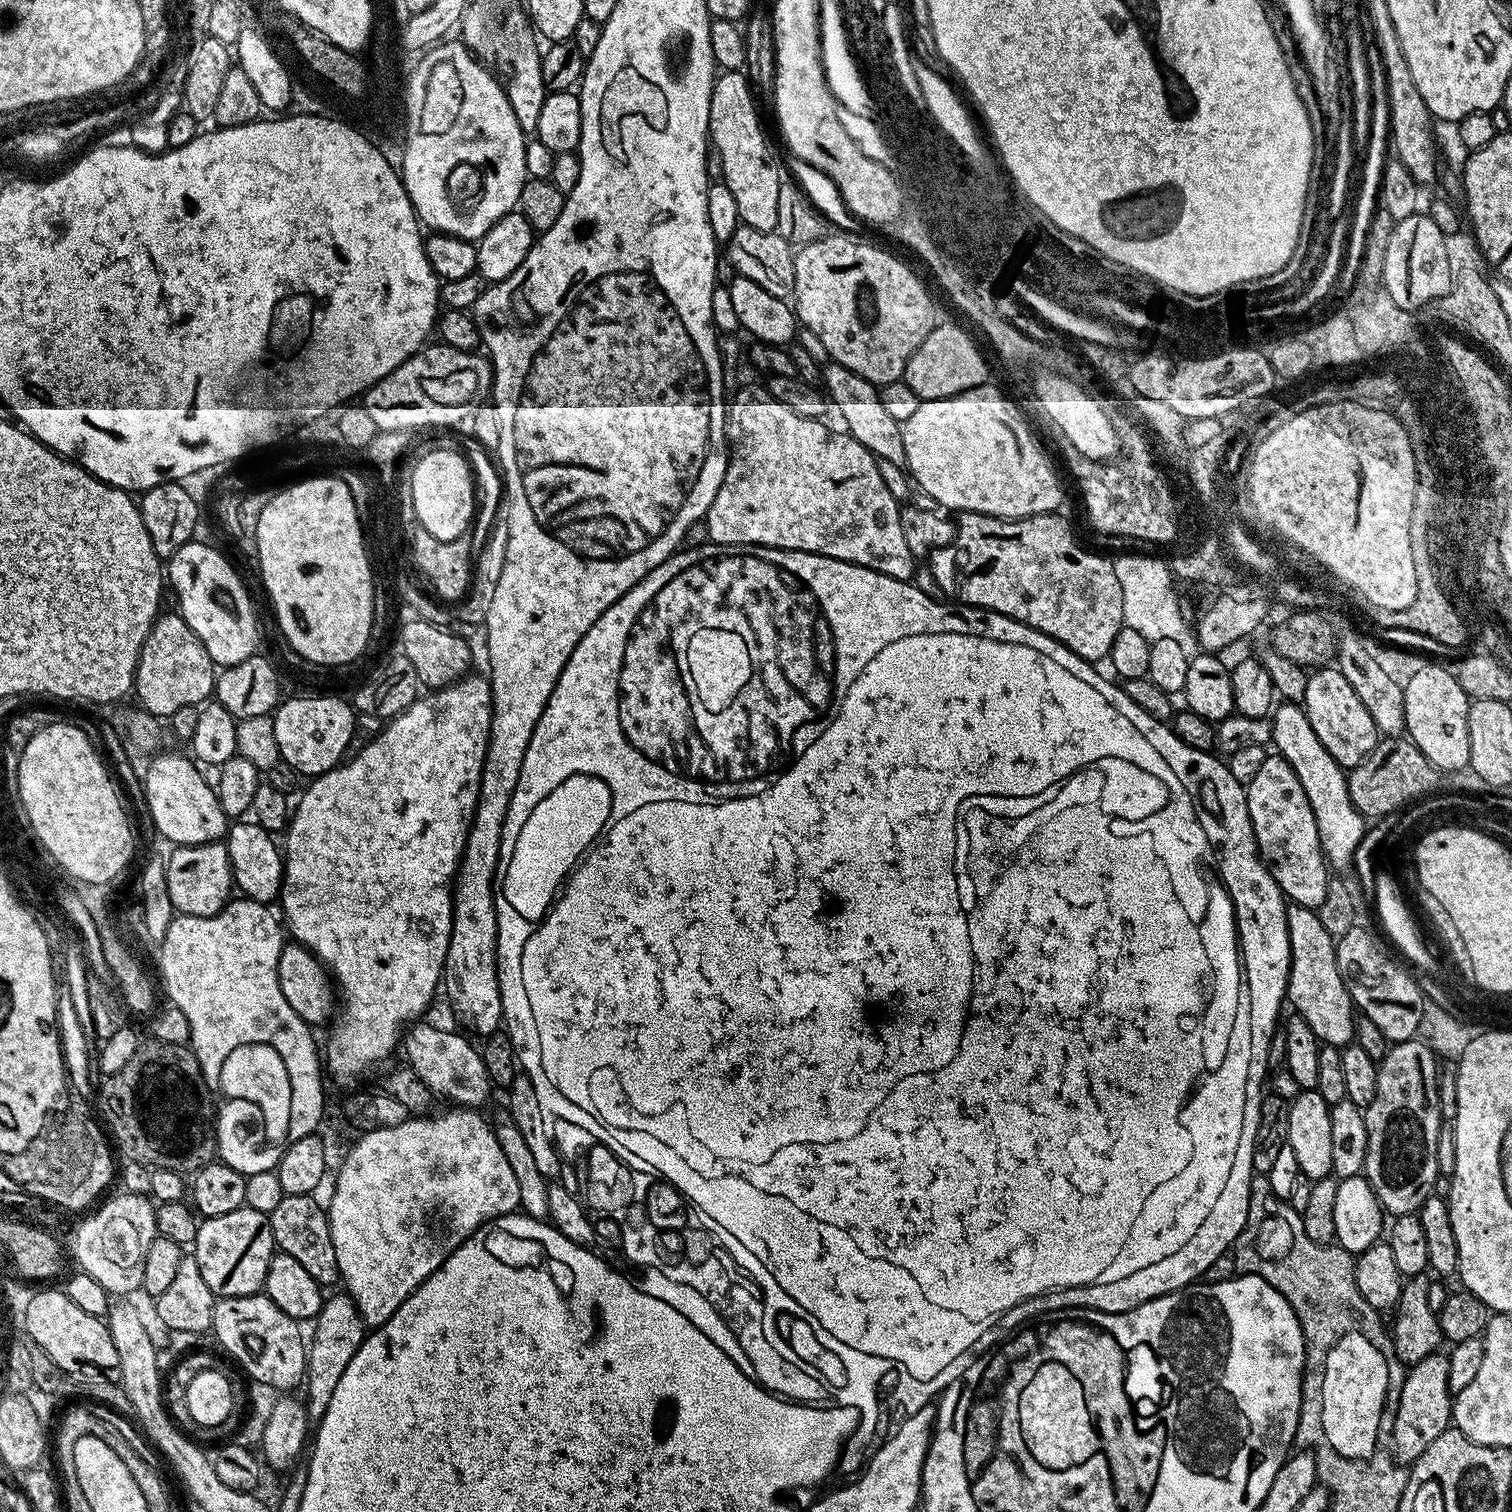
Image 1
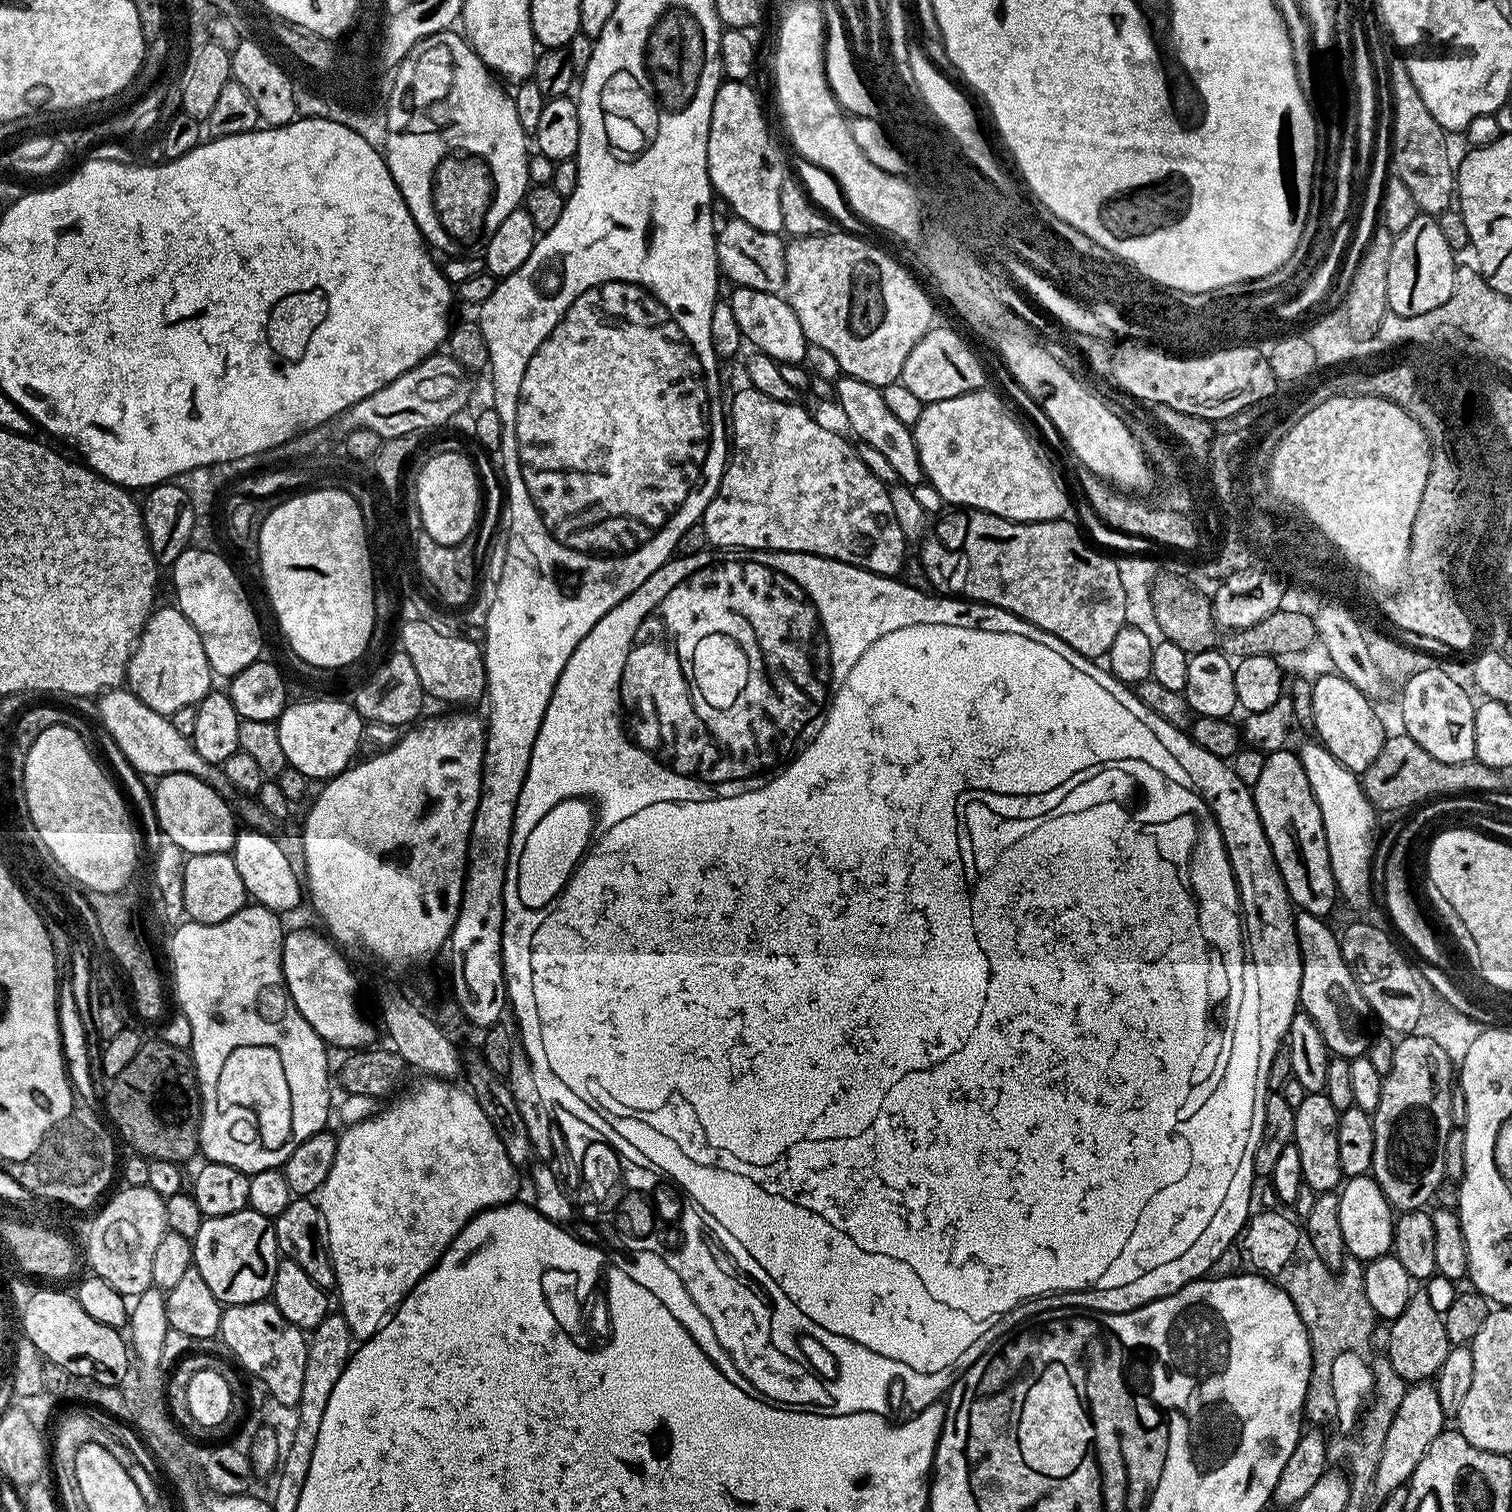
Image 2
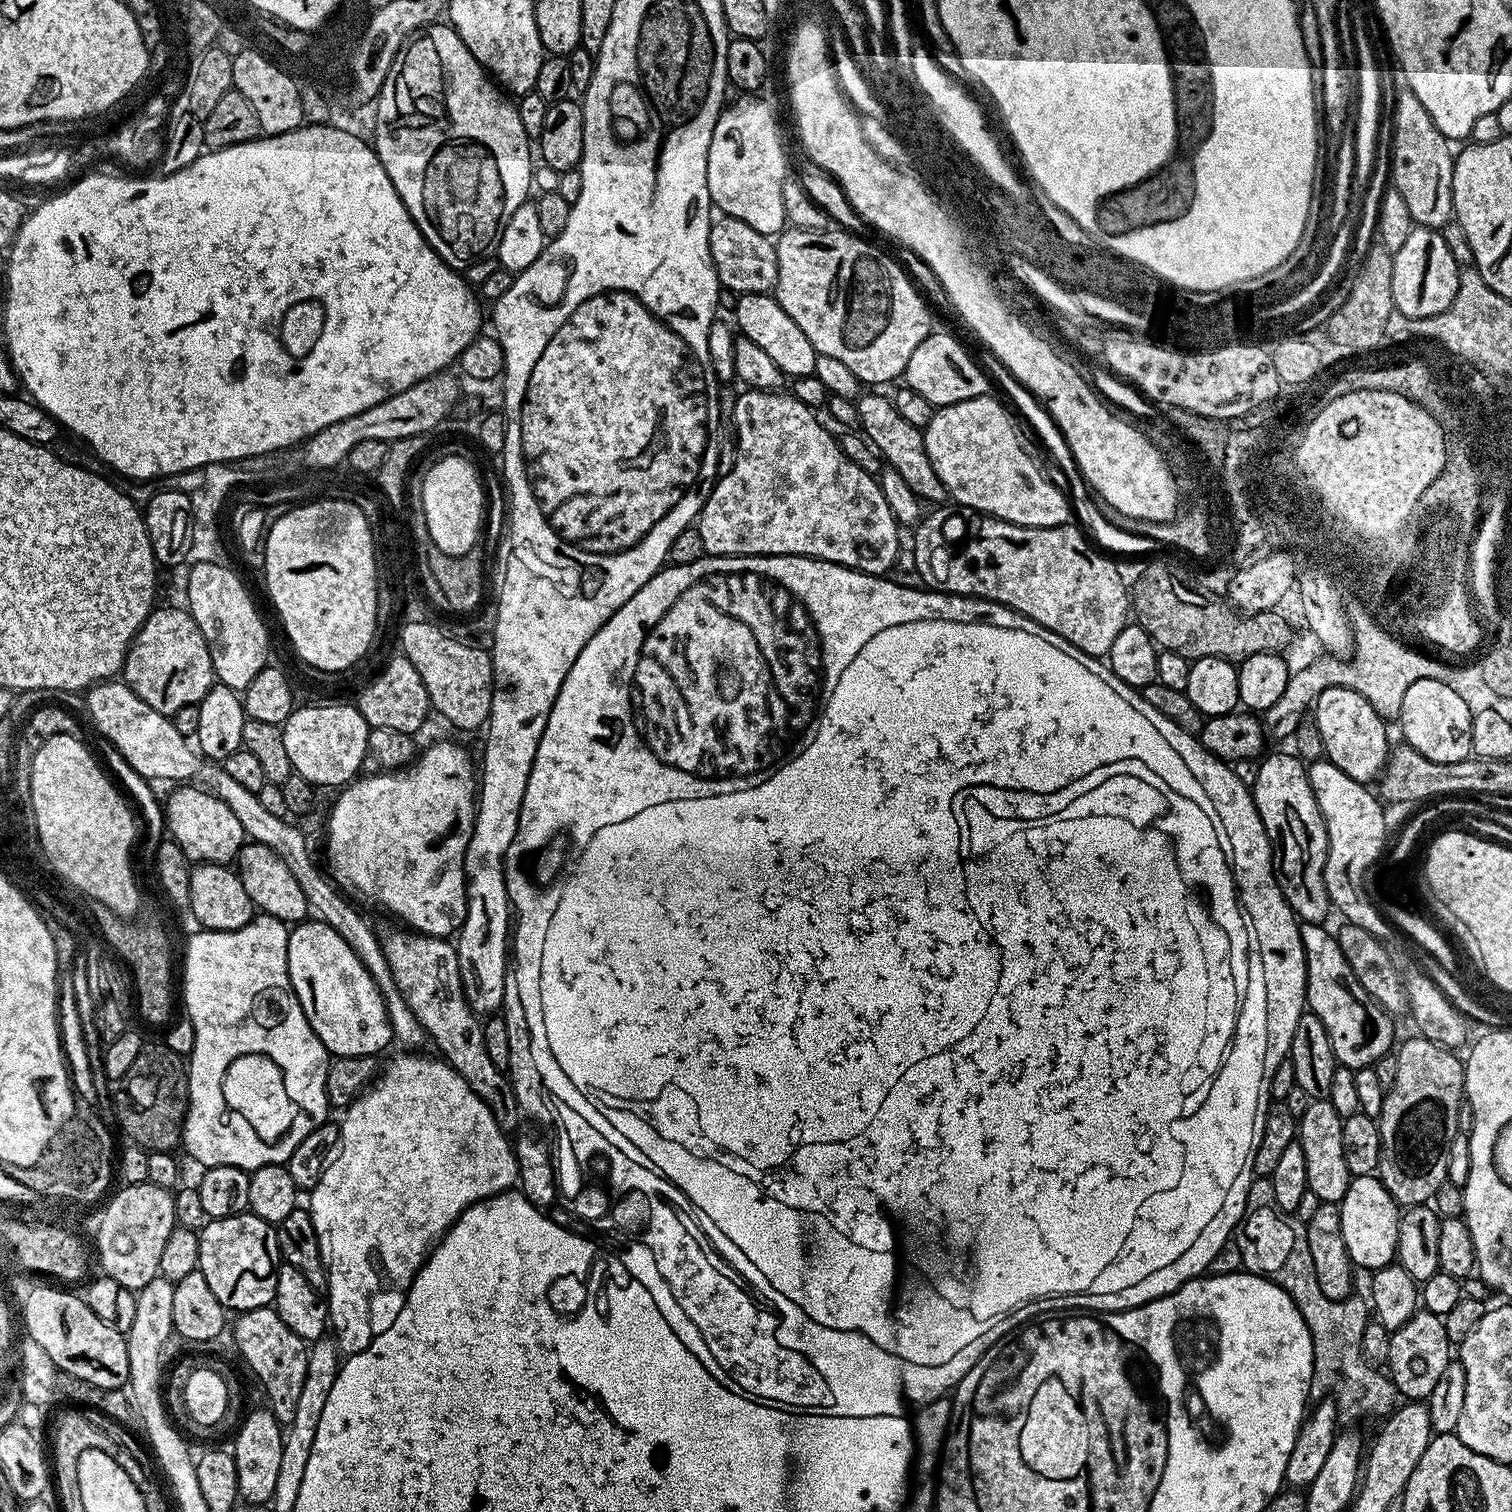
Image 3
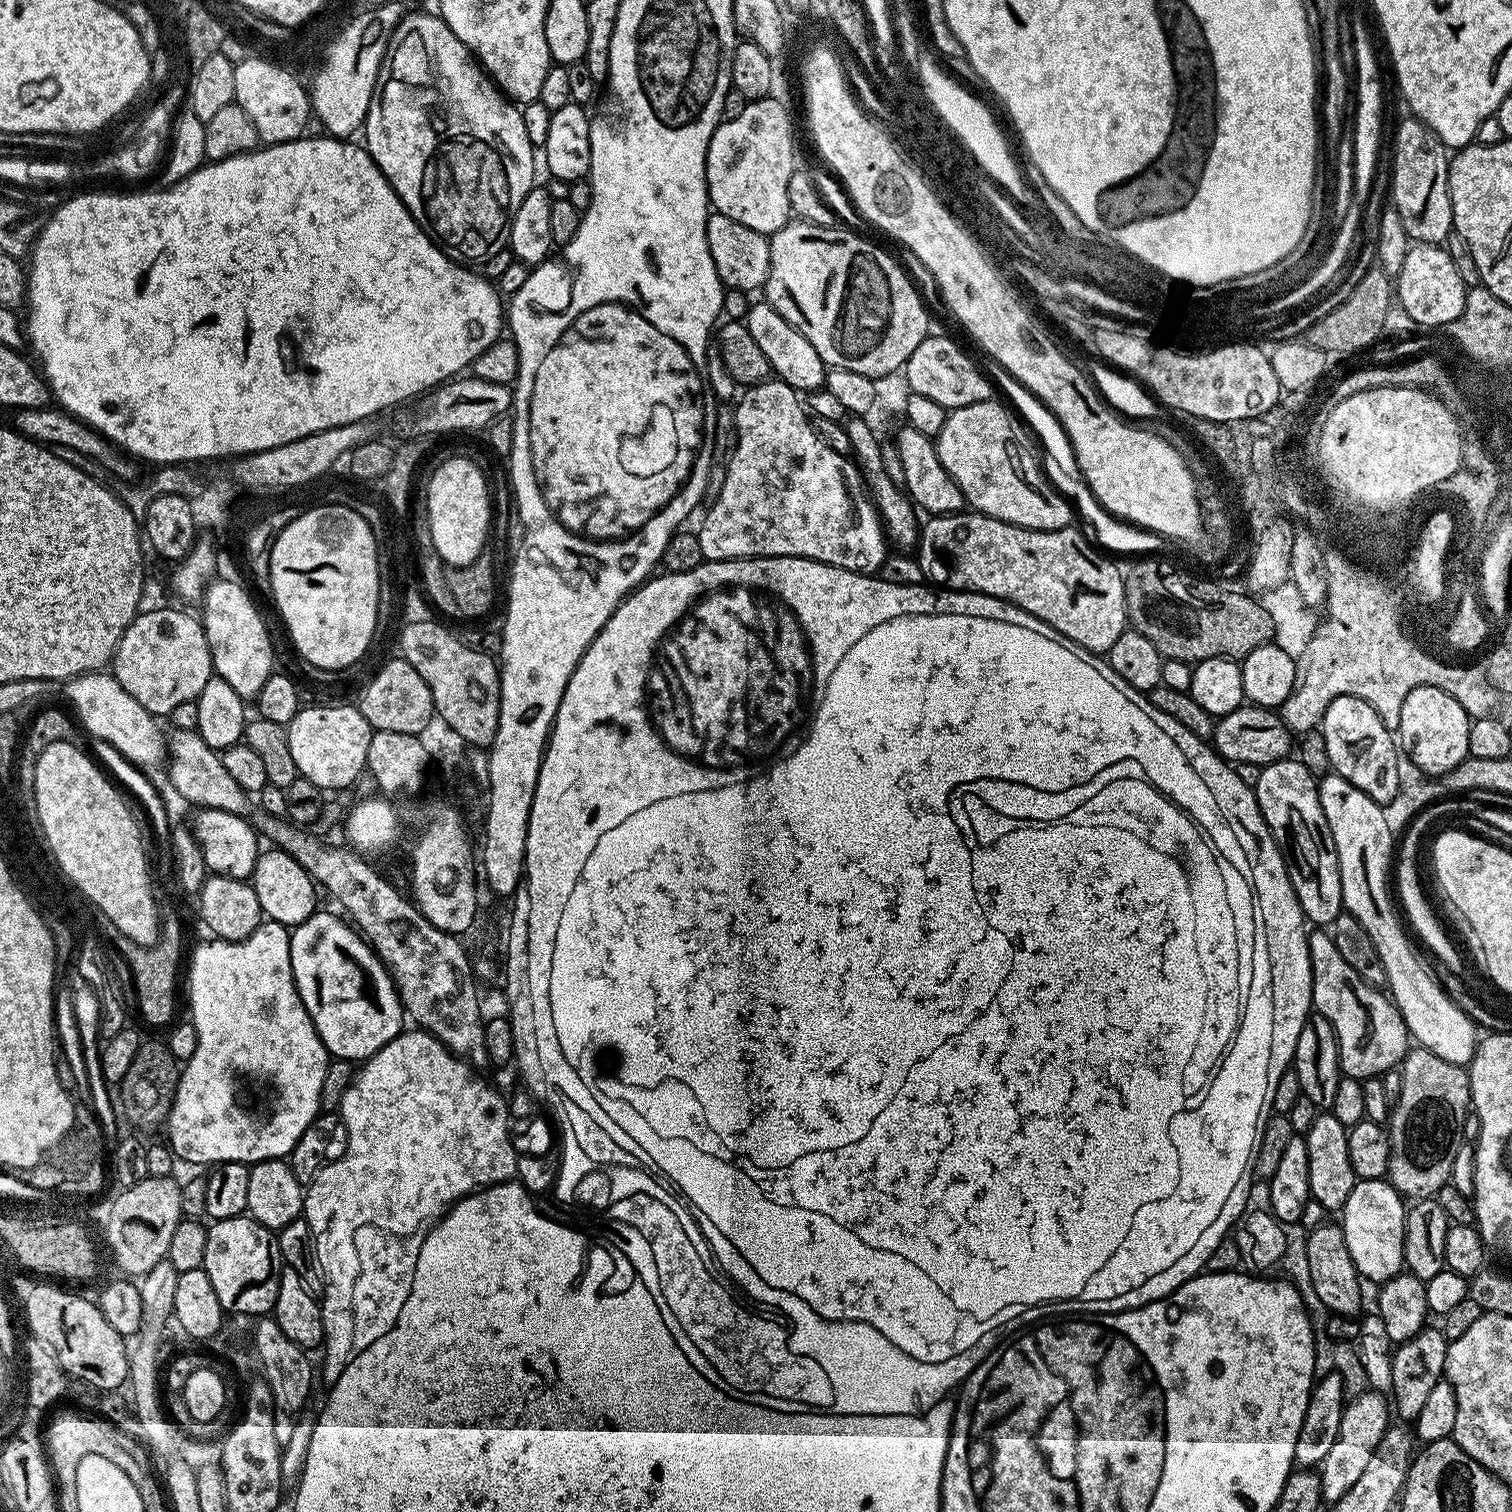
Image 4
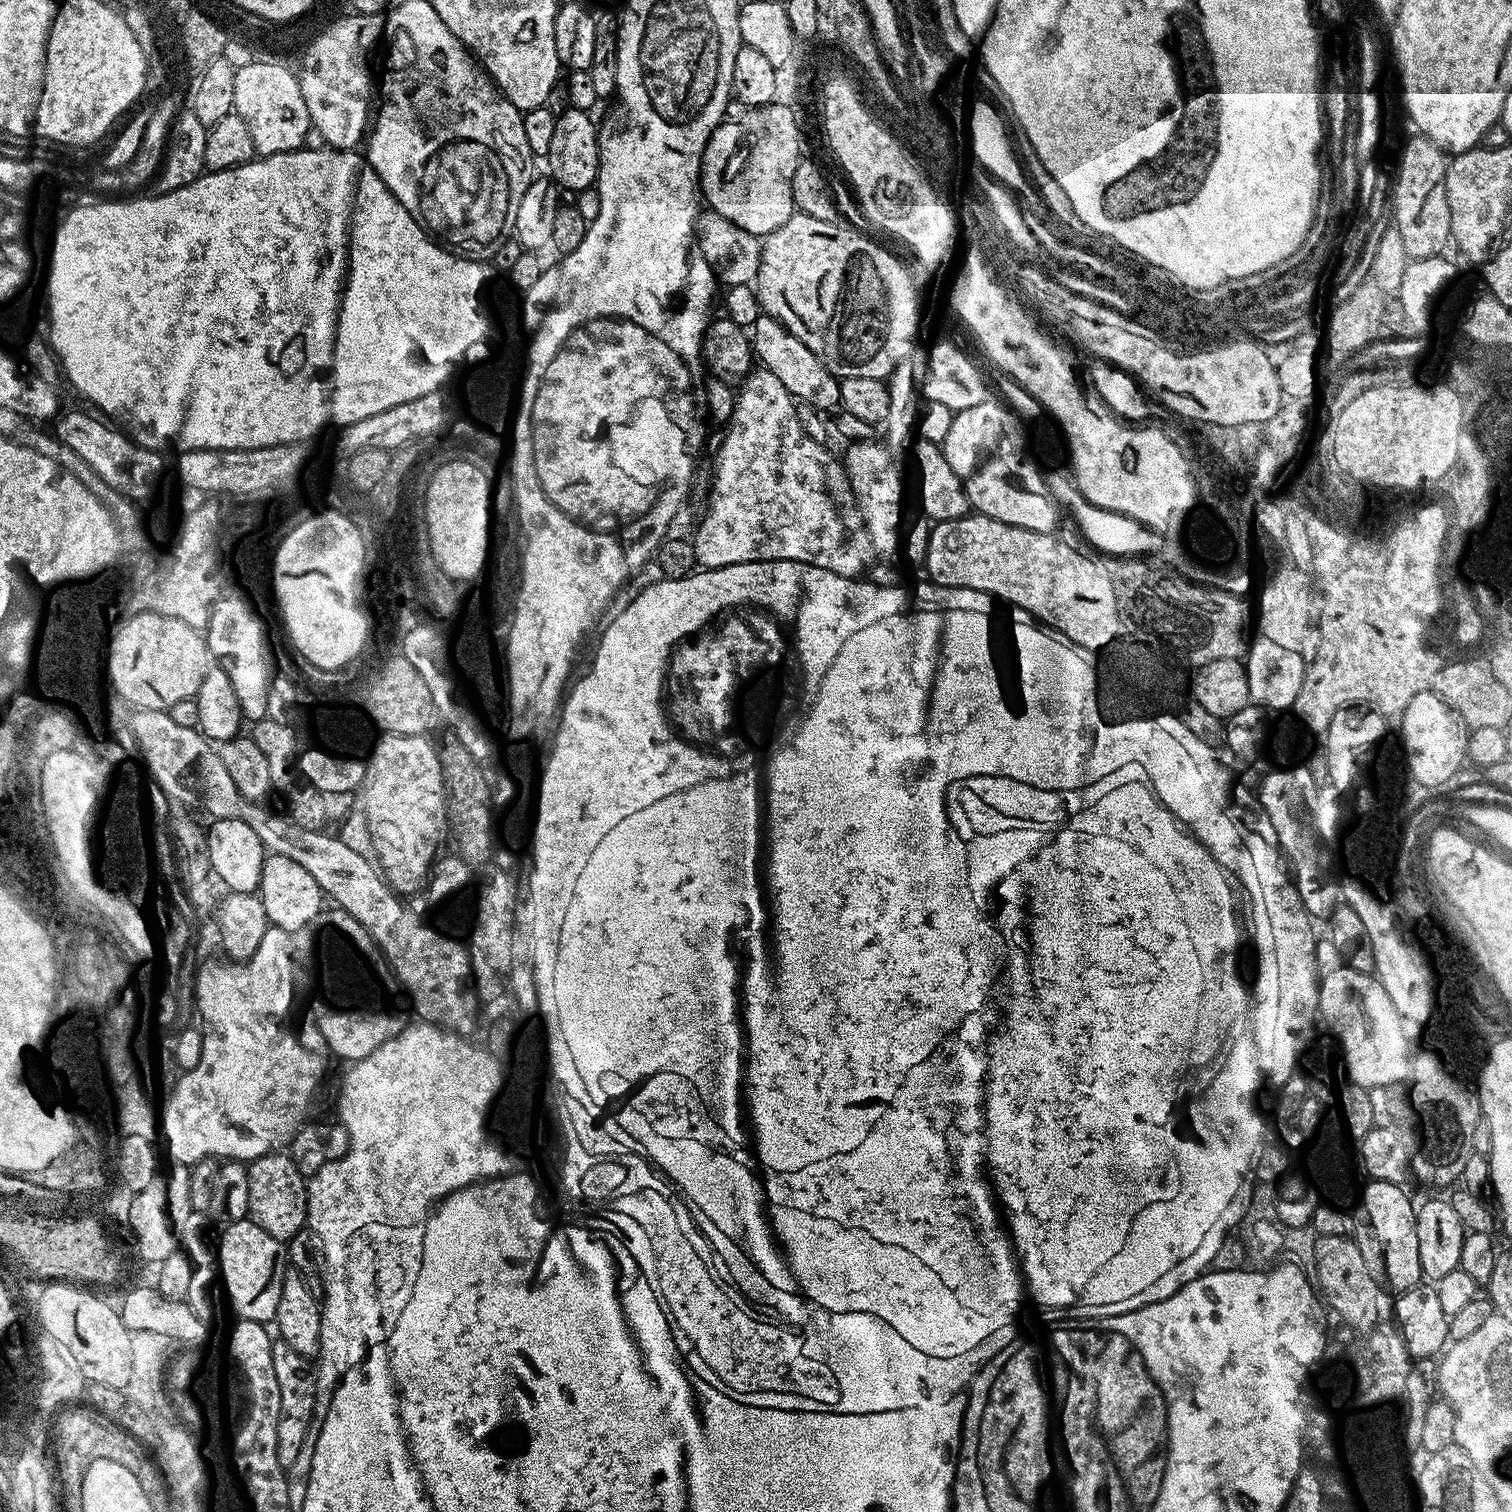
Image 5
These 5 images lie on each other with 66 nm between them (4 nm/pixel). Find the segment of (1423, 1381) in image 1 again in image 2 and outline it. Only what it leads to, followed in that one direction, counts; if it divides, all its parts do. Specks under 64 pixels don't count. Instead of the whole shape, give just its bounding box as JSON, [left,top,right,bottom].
[1371,1383,1446,1498]

